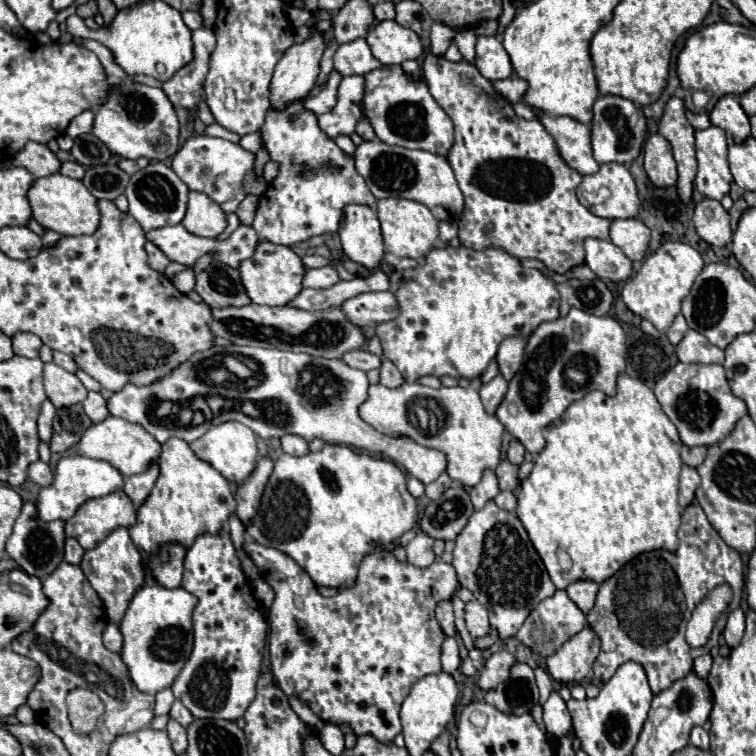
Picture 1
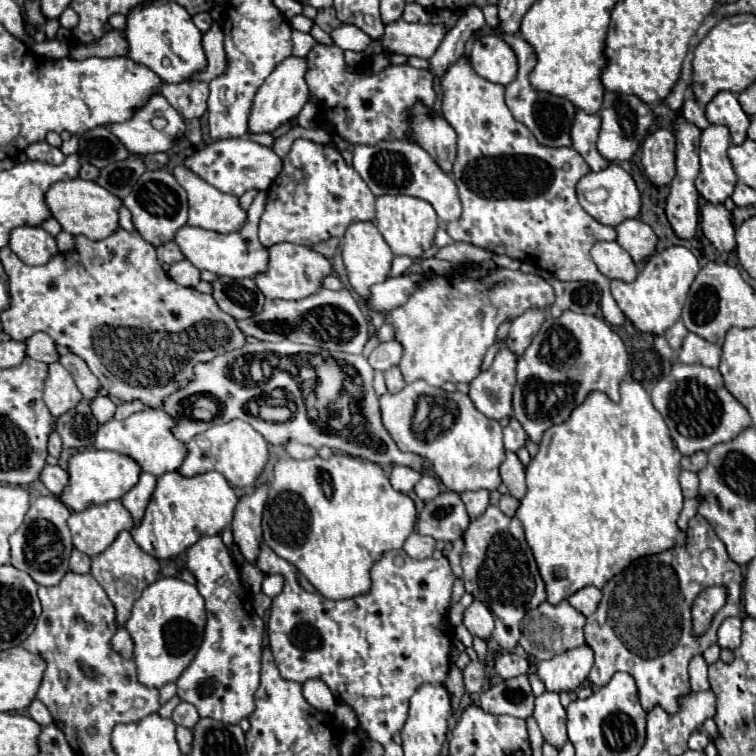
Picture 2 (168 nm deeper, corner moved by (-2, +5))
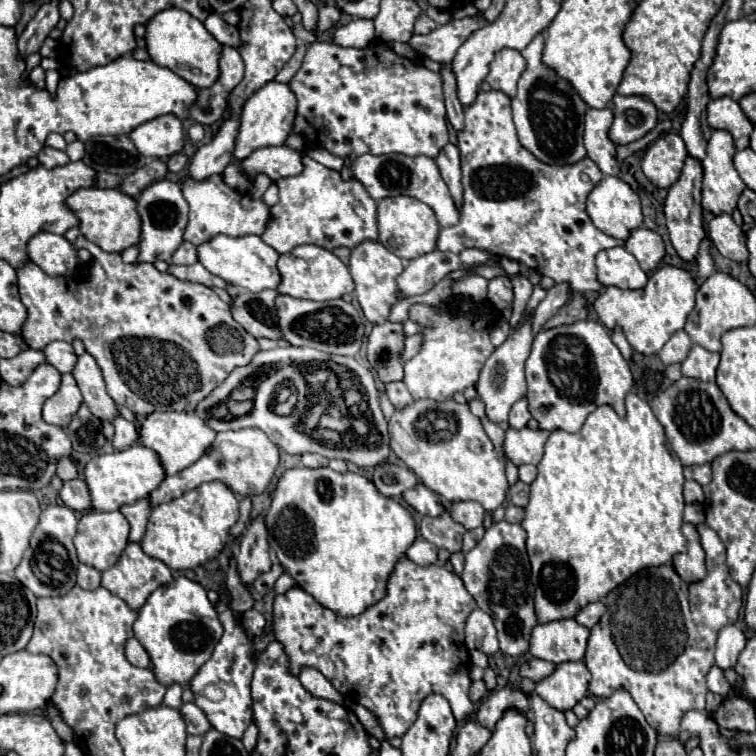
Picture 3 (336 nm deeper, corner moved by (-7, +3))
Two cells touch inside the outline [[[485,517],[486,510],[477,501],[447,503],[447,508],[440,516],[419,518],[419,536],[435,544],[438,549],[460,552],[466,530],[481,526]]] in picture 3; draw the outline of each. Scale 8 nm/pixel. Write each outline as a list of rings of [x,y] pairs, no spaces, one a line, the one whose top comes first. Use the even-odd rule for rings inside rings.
[[[474,500],[447,503],[449,513],[454,516],[454,520],[465,526],[466,530],[478,528],[484,522],[486,510]]]
[[[445,509],[440,516],[424,516],[418,520],[419,536],[423,537],[438,549],[446,549],[450,553],[462,551],[462,539],[465,526],[454,520],[454,516]]]

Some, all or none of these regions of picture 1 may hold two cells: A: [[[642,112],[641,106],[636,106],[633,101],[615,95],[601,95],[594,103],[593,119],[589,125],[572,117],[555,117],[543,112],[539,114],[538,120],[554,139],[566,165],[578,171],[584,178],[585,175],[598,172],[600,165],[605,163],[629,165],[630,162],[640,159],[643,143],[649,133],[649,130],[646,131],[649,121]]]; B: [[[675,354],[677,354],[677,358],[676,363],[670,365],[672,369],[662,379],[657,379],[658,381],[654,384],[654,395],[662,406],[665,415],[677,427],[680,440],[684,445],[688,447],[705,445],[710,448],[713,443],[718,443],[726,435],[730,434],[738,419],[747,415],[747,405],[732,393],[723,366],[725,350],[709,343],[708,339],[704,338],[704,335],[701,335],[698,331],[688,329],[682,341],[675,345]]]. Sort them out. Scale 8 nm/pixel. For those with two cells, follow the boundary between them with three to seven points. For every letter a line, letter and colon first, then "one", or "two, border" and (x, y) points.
A: two, border (589, 125), (592, 156), (599, 165)
B: two, border (676, 361), (689, 363), (715, 362), (722, 364)

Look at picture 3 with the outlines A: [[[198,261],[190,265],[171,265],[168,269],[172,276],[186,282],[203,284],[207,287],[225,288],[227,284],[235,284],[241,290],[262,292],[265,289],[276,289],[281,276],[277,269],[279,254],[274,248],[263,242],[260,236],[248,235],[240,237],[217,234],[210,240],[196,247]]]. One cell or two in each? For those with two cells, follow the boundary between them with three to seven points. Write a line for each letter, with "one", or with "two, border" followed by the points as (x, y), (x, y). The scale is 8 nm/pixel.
A: two, border (197, 261), (209, 271), (218, 275), (226, 284)

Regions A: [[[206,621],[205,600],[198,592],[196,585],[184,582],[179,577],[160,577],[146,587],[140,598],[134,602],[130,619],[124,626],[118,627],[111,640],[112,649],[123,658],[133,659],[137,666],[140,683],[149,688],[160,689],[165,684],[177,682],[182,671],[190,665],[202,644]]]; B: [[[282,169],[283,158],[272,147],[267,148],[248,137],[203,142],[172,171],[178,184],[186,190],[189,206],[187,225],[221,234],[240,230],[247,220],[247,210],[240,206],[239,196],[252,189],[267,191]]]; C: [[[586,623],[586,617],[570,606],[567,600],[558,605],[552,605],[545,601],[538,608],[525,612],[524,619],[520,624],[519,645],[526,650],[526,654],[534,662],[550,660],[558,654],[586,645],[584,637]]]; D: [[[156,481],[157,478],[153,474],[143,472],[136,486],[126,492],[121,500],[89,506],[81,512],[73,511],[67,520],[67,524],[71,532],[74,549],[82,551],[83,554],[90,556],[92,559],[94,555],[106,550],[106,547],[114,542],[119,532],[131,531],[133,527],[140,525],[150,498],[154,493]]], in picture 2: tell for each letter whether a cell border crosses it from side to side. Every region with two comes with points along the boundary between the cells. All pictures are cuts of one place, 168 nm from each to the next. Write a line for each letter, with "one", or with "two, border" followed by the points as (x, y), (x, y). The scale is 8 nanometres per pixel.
A: two, border (124, 626), (133, 642), (133, 658)
B: two, border (182, 165), (191, 169), (222, 192), (238, 197)
C: one
D: two, border (121, 500), (121, 504), (131, 517), (133, 526)

